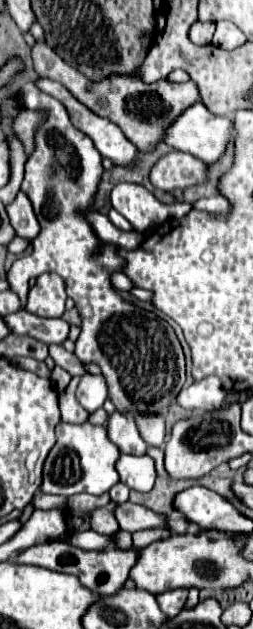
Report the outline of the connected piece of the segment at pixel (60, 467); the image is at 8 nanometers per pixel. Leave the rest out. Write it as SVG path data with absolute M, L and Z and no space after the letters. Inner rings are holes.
M60 422L56 426L56 444L50 450L44 472L42 472L42 484L40 490L44 494L58 494L58 496L72 496L80 492L88 494L104 494L108 492L114 482L120 480L114 462L120 456L120 450L110 442L104 426L94 426L90 422L84 424L64 424Z

